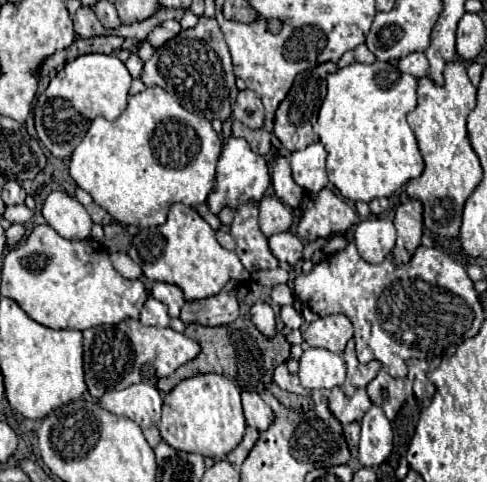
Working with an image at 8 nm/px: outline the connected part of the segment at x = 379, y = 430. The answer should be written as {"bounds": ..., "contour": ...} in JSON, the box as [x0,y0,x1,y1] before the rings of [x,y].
{"bounds":[359,406,393,466],"contour":[[[371,406],[361,420],[359,464],[379,466],[393,450],[393,428],[381,408]]]}

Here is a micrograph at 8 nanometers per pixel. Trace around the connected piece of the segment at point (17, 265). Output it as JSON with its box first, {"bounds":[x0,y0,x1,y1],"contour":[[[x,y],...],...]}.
{"bounds":[1,224,149,330],"contour":[[[41,224],[7,252],[1,270],[1,296],[15,300],[35,322],[47,328],[87,330],[101,324],[119,324],[125,318],[139,320],[139,312],[149,294],[141,280],[127,280],[113,268],[107,250],[97,240],[65,240],[49,224]]]}

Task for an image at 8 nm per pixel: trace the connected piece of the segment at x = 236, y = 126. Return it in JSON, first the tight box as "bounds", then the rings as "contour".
{"bounds":[233,120,271,156],"contour":[[[233,120],[233,136],[235,138],[245,138],[247,144],[251,146],[251,150],[261,154],[261,156],[271,152],[271,132],[267,132],[265,128],[251,130],[251,128],[245,128],[241,122]]]}

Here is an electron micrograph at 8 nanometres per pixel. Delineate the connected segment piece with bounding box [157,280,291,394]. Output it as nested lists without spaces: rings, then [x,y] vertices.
[[[253,280],[239,286],[237,300],[241,304],[241,316],[235,322],[225,324],[225,326],[215,326],[215,328],[203,328],[201,324],[189,324],[185,328],[185,334],[201,344],[201,352],[197,358],[193,358],[191,362],[185,362],[181,368],[177,368],[177,372],[173,372],[171,376],[161,378],[157,382],[157,388],[161,394],[167,394],[175,384],[179,384],[185,378],[191,378],[197,374],[207,374],[207,372],[215,372],[225,378],[233,378],[243,390],[253,390],[253,392],[259,392],[261,388],[271,384],[271,374],[273,374],[275,366],[283,364],[287,360],[289,348],[291,348],[291,344],[285,340],[285,336],[281,332],[283,322],[281,322],[281,318],[277,318],[277,330],[275,330],[275,336],[271,336],[271,338],[263,336],[255,328],[255,324],[251,322],[251,306],[259,300],[267,302],[269,288],[265,288]]]

